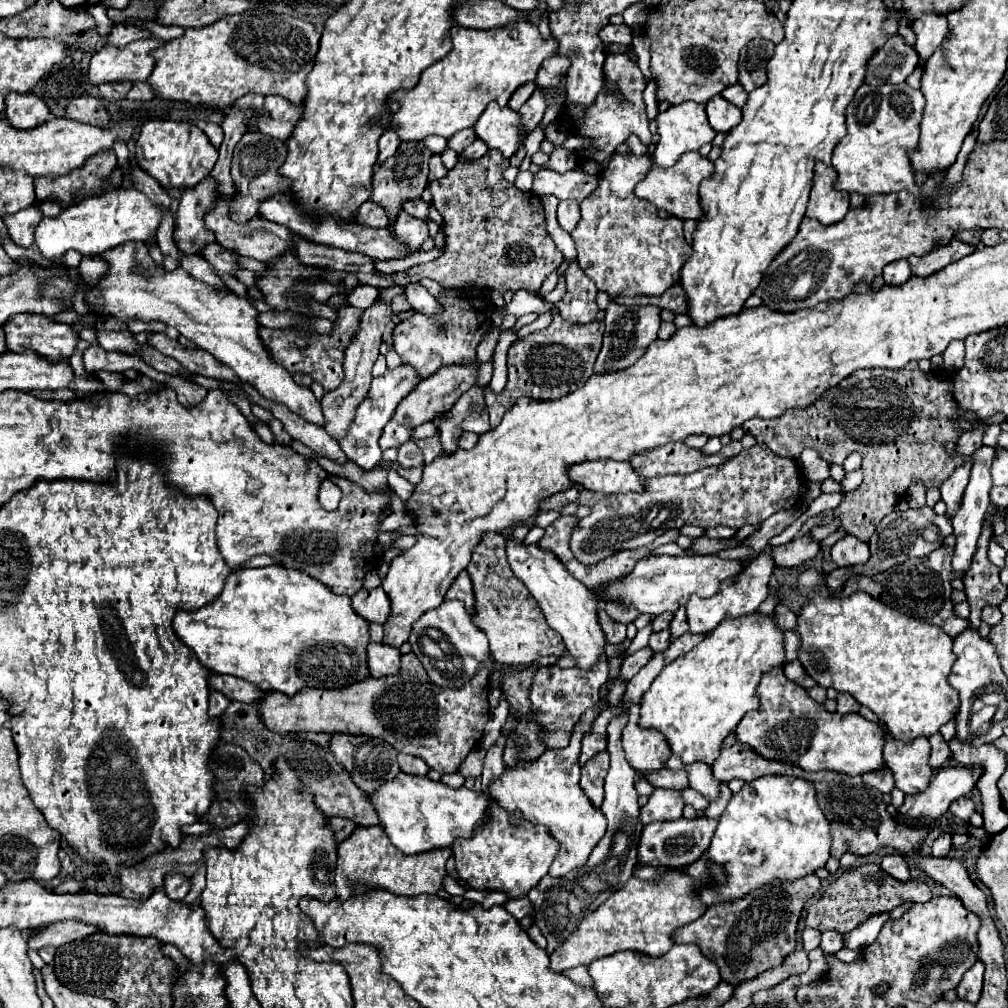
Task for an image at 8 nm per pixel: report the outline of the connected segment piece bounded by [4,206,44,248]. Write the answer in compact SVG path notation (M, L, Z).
M28 206L28 208L16 212L16 216L6 216L4 222L8 226L10 238L22 248L32 246L32 232L34 232L36 224L40 224L42 216L44 214L42 214L40 206Z

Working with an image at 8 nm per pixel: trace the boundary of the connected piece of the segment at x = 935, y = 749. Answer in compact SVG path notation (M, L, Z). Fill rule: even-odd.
M932 734L930 736L930 744L932 744L932 752L930 752L930 766L932 770L940 770L948 756L950 756L950 748L948 748L948 742L942 738L942 734Z

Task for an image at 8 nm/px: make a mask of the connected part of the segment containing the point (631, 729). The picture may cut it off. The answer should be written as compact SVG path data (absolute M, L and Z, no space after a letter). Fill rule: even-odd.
M640 704L628 710L628 724L622 730L622 746L626 752L626 760L636 772L660 770L664 756L670 754L668 742L664 734L654 728L638 726L640 720Z

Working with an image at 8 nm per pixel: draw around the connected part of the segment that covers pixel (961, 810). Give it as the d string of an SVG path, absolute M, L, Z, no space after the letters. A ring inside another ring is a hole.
M964 796L964 798L958 798L958 800L952 802L950 812L952 812L954 816L958 816L960 820L966 822L966 820L970 820L970 816L976 812L976 806L974 806L974 802L972 802L968 796Z

